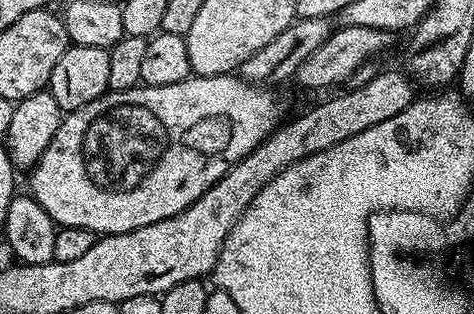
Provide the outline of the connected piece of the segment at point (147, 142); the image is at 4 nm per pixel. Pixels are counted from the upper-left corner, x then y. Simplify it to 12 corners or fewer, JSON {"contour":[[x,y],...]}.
{"contour":[[241,76],[107,91],[29,170],[59,227],[182,213],[283,120]]}

